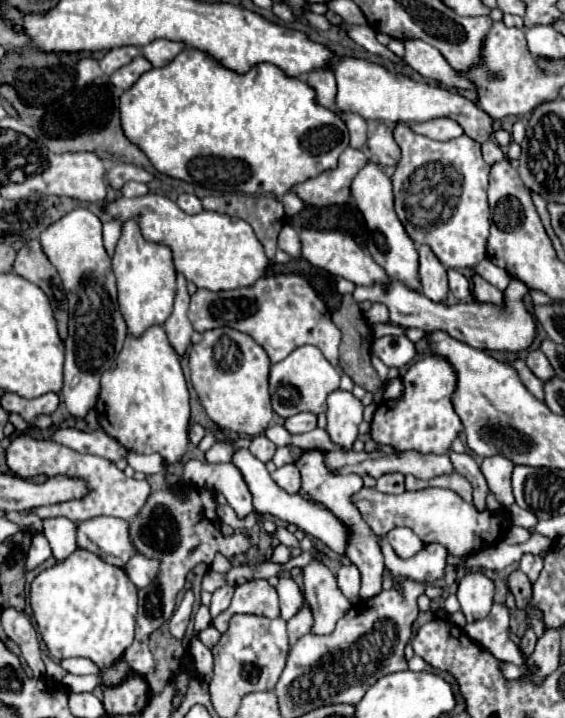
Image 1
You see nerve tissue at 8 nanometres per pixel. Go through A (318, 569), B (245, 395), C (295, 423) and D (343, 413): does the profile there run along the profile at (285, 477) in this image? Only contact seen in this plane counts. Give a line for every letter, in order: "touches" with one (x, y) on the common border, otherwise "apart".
A: apart
B: apart
C: apart
D: apart

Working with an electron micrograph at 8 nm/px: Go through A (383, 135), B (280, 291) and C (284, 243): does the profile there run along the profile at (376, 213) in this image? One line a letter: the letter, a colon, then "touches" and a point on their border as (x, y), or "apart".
A: touches (377, 163)
B: apart
C: apart

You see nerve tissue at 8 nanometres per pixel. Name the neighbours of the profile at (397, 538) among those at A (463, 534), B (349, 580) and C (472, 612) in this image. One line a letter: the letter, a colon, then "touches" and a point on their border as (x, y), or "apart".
A: touches (409, 529)
B: apart
C: apart

